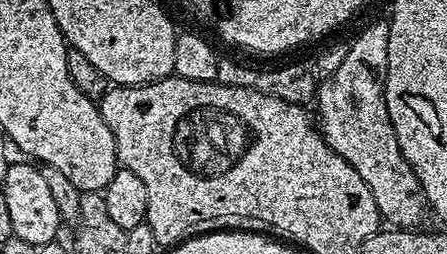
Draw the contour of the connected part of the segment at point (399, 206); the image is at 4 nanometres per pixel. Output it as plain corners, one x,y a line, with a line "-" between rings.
382,19
366,25
357,34
356,41
348,44
342,66
319,81
314,112
330,150
346,158
346,162
358,170
362,182
370,186
370,194
374,194
381,217
397,229
416,230
423,225
420,223
424,220
424,212
426,216
426,201
414,170
398,146
398,134
394,134
390,110
386,110
384,87
389,50
390,30
387,23

